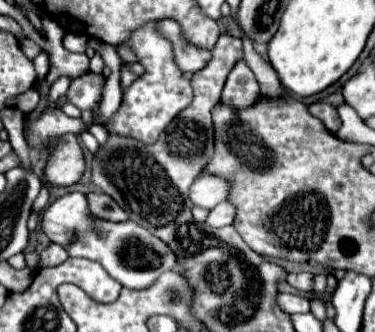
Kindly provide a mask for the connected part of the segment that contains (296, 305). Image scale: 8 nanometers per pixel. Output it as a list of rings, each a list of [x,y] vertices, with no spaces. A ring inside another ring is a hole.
[[[280,294],[278,296],[278,306],[282,306],[282,310],[286,314],[296,314],[296,312],[308,312],[308,300],[292,296],[292,294]]]

